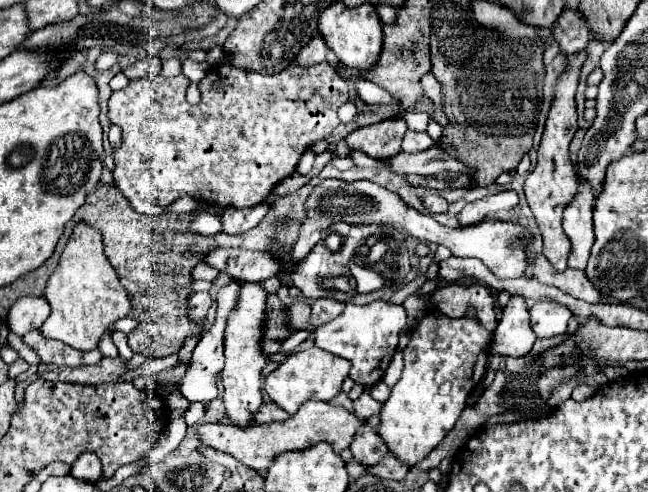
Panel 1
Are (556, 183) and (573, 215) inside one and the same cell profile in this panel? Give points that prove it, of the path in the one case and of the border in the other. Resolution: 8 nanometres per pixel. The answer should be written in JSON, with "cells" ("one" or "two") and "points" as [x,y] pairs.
{"cells":"two","points":[[568,268],[570,241],[565,231],[563,231],[562,216],[565,207],[570,203],[570,200],[575,196],[575,193],[577,192],[579,177]]}

